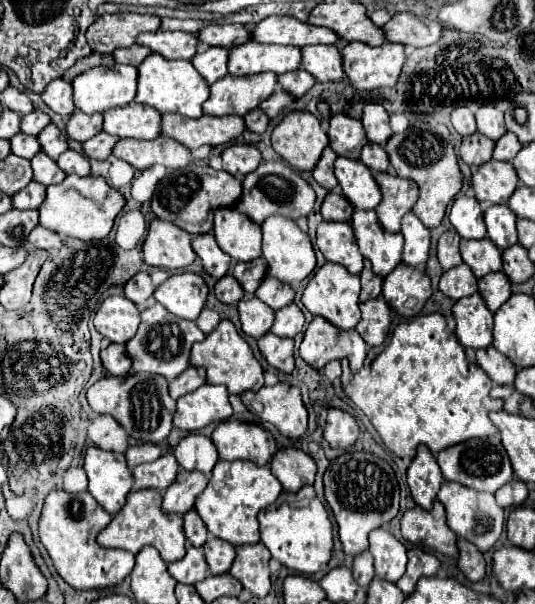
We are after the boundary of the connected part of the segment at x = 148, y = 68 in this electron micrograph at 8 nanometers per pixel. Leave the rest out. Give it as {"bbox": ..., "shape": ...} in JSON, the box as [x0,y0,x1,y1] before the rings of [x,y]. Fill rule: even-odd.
{"bbox":[134,53,208,119],"shape":[[[152,53],[138,65],[138,93],[134,101],[140,105],[154,107],[162,115],[180,113],[184,117],[198,119],[202,117],[202,103],[208,99],[208,95],[208,85],[200,79],[198,71],[192,67],[190,61],[170,61],[162,55]]]}

